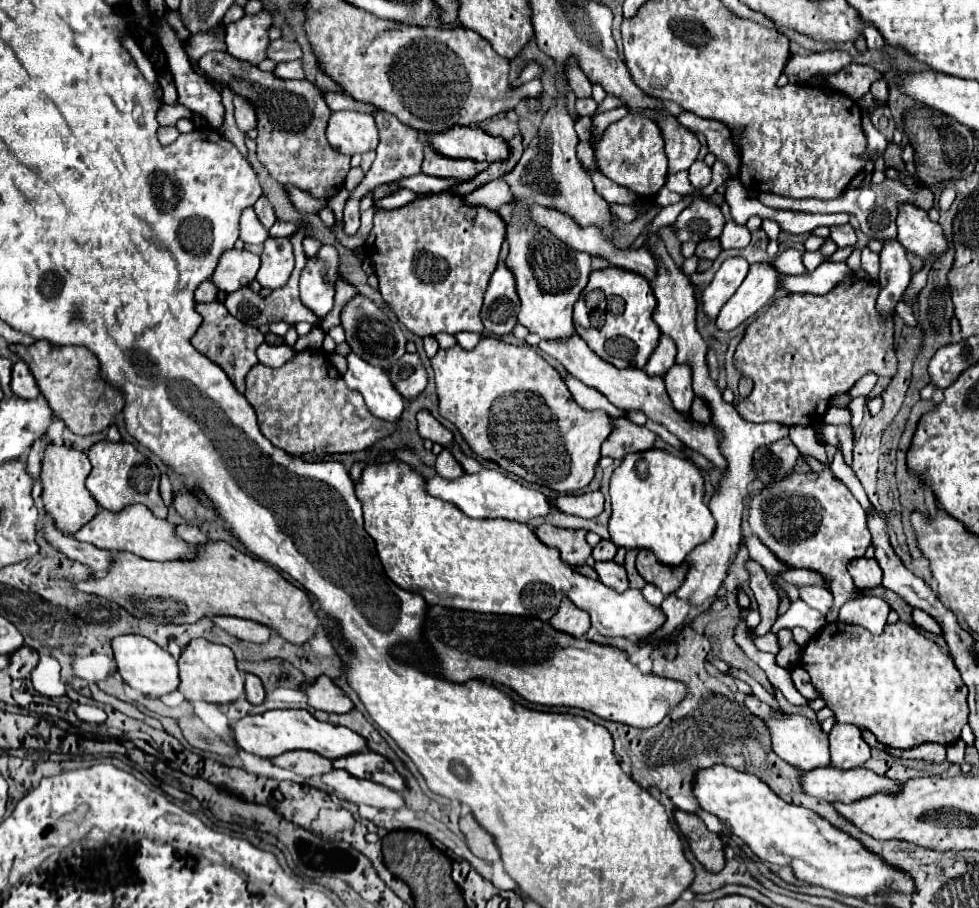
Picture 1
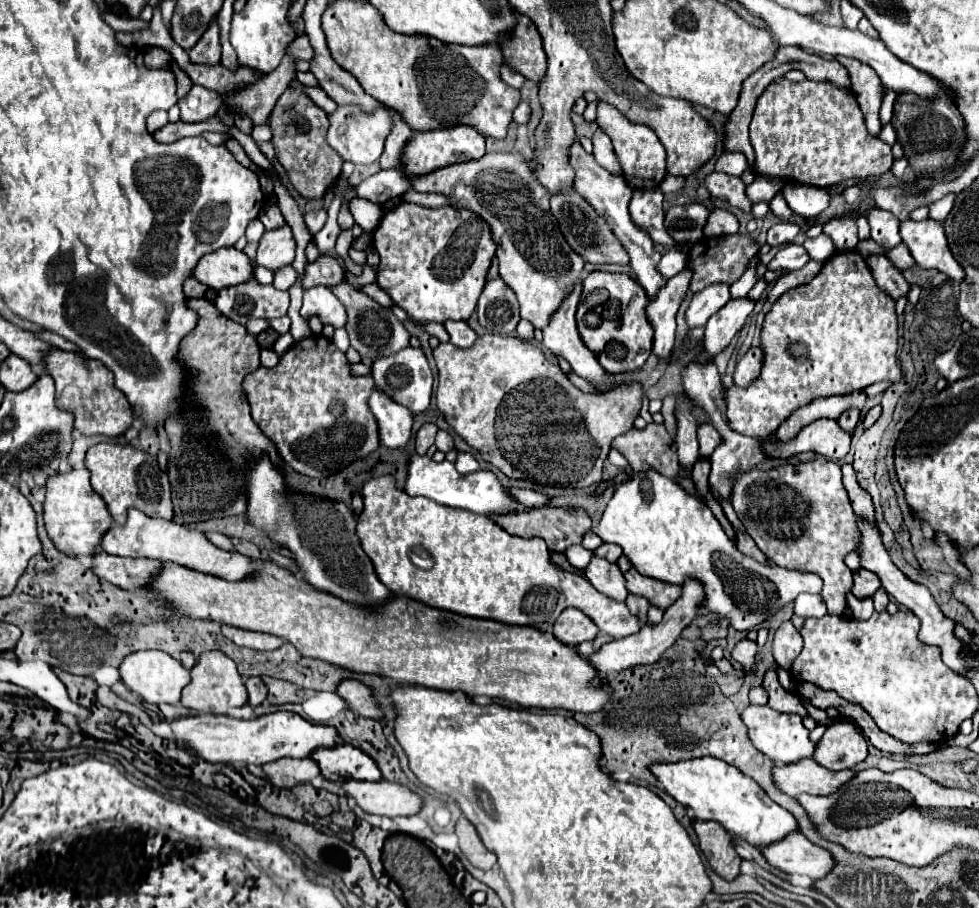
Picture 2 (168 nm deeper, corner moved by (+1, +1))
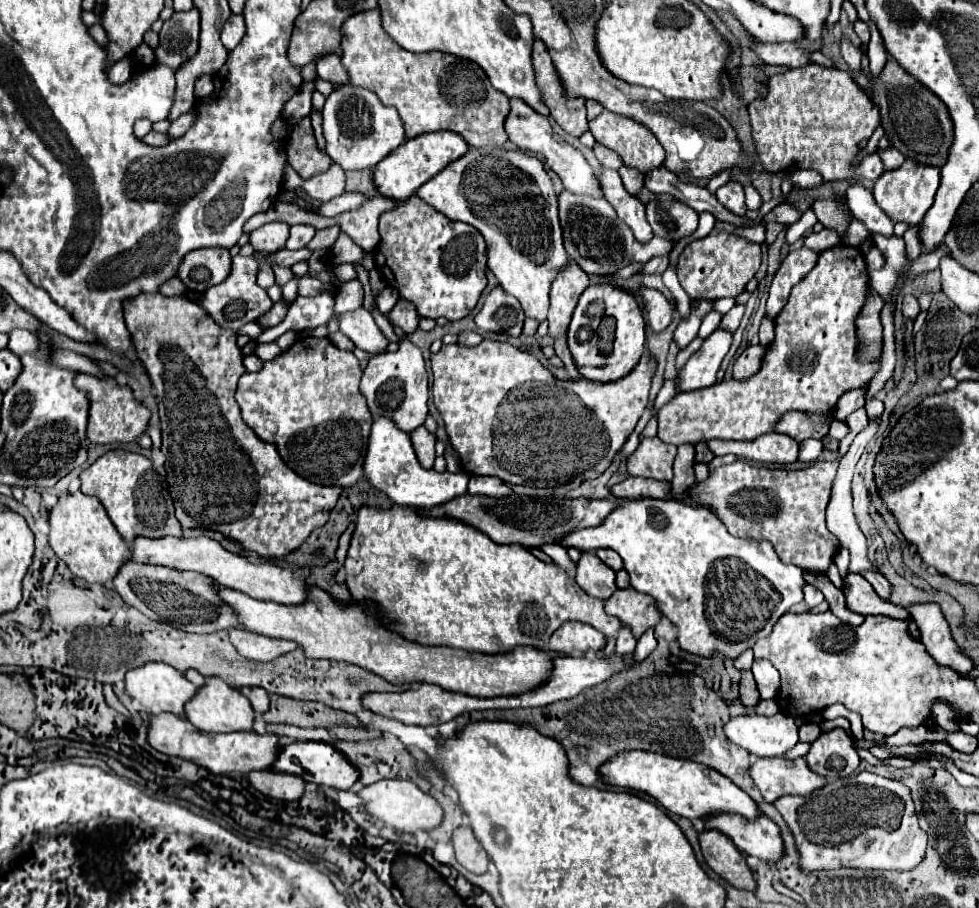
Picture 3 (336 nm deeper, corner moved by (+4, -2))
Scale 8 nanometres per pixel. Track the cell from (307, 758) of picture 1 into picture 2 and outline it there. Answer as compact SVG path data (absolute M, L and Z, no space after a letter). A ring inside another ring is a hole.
M279 759L263 765L267 781L279 789L293 789L295 785L309 783L311 777L319 775L319 767L315 761L307 759Z

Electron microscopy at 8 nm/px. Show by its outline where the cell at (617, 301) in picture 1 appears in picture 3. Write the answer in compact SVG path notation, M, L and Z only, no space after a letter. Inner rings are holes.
M612 284L588 286L572 314L568 328L568 348L580 376L596 382L614 382L626 376L644 354L644 318L632 292Z

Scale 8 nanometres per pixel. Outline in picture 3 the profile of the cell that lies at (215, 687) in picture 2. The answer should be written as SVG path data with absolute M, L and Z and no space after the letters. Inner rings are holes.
M218 676L206 678L206 684L196 690L196 696L192 700L188 700L184 712L186 712L188 720L202 732L252 730L252 720L254 720L254 710L252 710L248 698L240 690L224 684L224 680Z

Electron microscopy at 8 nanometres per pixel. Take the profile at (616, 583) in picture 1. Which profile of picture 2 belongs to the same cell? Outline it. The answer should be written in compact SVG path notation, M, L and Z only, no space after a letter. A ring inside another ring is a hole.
M593 555L589 565L585 567L585 577L599 593L603 593L603 595L607 595L615 601L627 599L625 577L615 563L609 563L607 559L601 559L601 557Z

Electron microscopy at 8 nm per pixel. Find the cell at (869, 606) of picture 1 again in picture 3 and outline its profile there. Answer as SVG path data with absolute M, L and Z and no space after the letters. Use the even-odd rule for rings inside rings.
M860 572L860 574L874 586L876 594L878 594L882 600L888 600L890 584L888 584L888 580L886 580L882 574L878 574L878 572Z

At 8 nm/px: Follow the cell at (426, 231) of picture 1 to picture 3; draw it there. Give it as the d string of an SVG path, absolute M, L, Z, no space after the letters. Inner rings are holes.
M410 196L404 204L400 204L400 208L394 208L380 216L380 238L382 240L374 256L376 268L382 276L386 276L388 284L398 290L400 298L416 306L420 316L434 320L440 316L444 316L446 320L460 320L474 310L486 286L486 244L476 228L464 222L448 220L444 214L428 206L418 196Z

